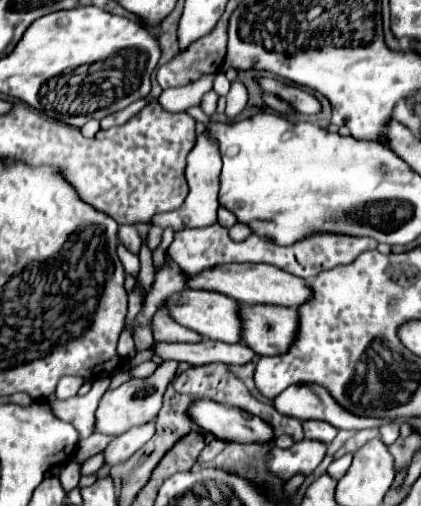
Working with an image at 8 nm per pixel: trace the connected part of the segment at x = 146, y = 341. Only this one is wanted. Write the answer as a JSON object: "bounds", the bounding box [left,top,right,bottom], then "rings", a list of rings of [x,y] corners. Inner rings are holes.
{"bounds":[135,326,155,354],"rings":[[[149,326],[135,330],[135,348],[137,348],[139,354],[143,354],[145,350],[149,350],[153,344],[155,344],[155,340],[153,340],[153,336],[151,336]]]}

